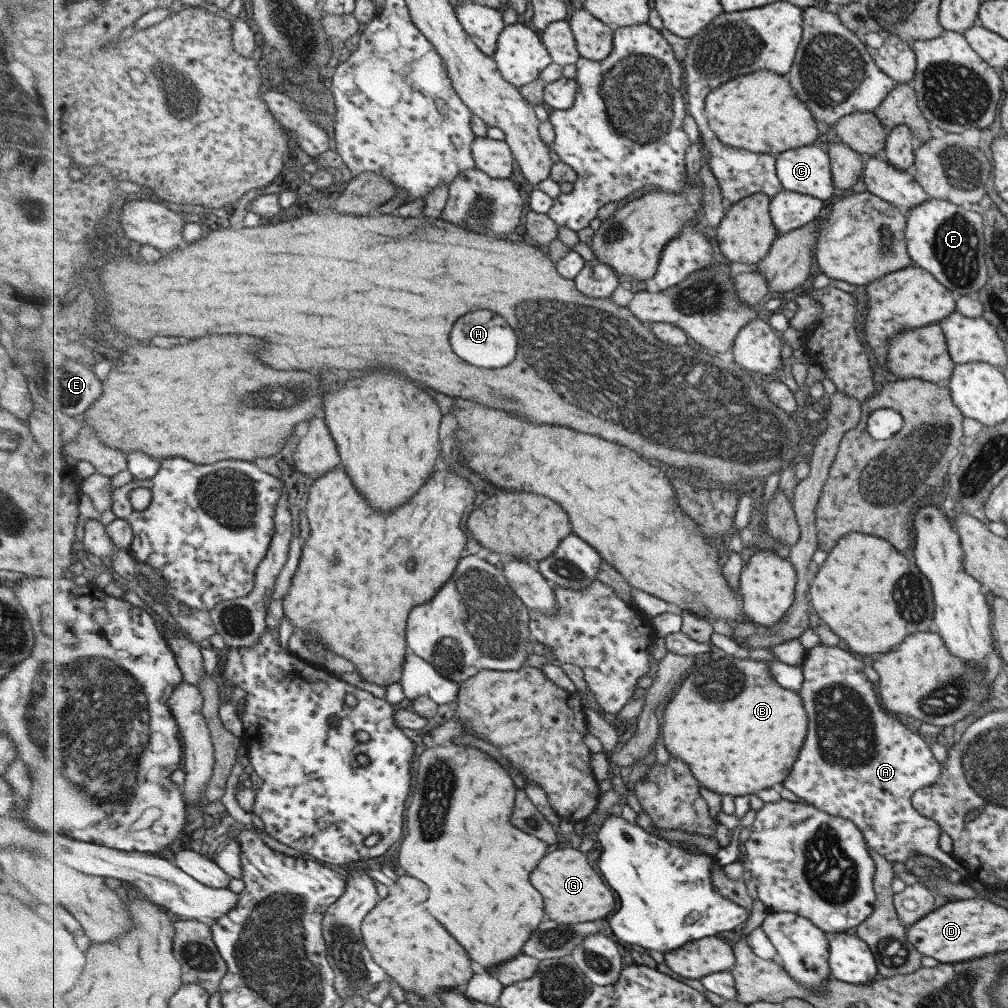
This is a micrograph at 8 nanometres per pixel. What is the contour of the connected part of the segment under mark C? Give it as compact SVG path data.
M808 145L787 150L776 156L777 175L785 190L809 194L827 200L833 194L827 154L817 146Z

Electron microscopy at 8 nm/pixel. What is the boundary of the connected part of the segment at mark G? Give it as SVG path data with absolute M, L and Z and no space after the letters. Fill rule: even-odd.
M576 847L551 852L539 864L539 870L535 870L535 874L531 874L531 882L535 882L535 888L545 896L549 918L557 920L561 924L601 920L609 912L615 910L613 890L605 884L603 876L589 864L587 854Z

